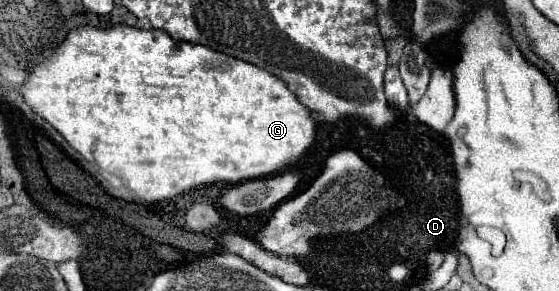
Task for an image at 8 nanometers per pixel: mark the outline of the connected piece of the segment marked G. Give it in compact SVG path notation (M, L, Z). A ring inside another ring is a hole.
M82 24L74 30L70 30L68 36L64 38L64 42L52 52L50 58L44 58L44 60L28 66L28 76L26 76L24 84L20 86L20 94L22 94L24 102L32 108L32 112L42 116L76 152L80 152L84 156L86 162L88 162L88 152L92 152L94 168L112 186L128 188L132 194L136 194L136 198L140 202L146 202L146 204L174 198L176 194L202 186L202 184L214 184L214 182L236 184L236 182L242 182L248 178L282 172L284 168L292 168L304 156L304 152L314 144L314 138L316 138L316 120L310 114L310 110L306 110L294 98L294 94L290 94L290 90L286 90L284 82L278 82L278 78L272 78L272 74L266 74L266 70L262 70L258 66L250 66L248 62L242 62L238 58L218 54L218 52L210 50L208 46L190 46L188 42L176 44L162 30L140 30L140 28L132 28L126 24L112 26L106 30L90 26L90 24Z

